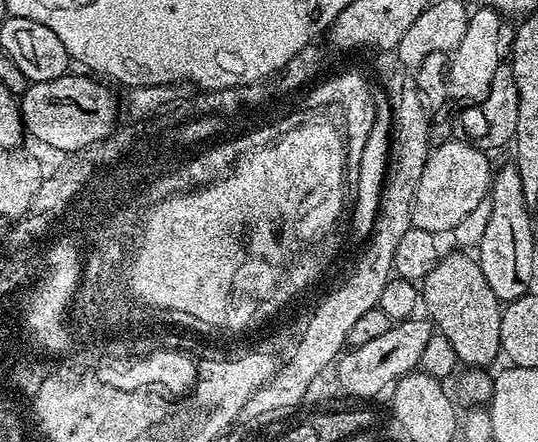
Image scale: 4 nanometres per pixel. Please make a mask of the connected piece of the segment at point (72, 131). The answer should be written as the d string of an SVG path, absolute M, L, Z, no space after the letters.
M67 73L52 81L31 83L30 88L22 94L20 97L22 125L30 139L39 138L59 149L76 151L108 138L119 126L119 97L117 99L105 87L107 86L105 82L86 73L74 74Z

